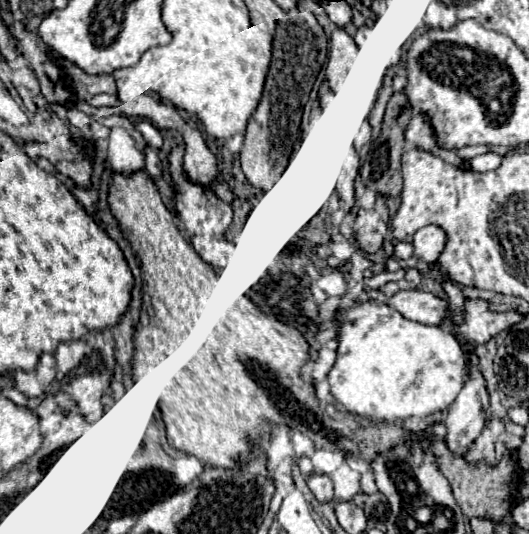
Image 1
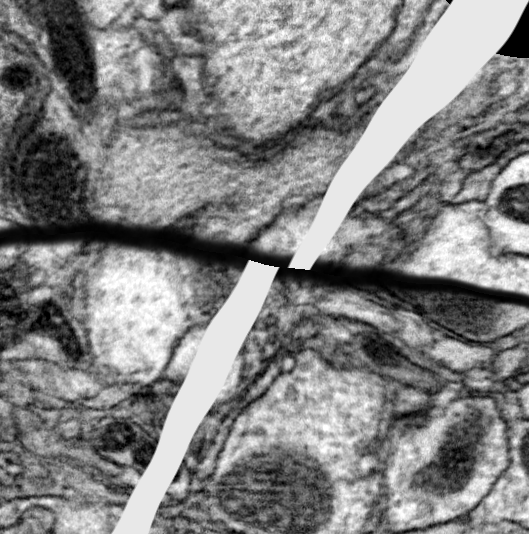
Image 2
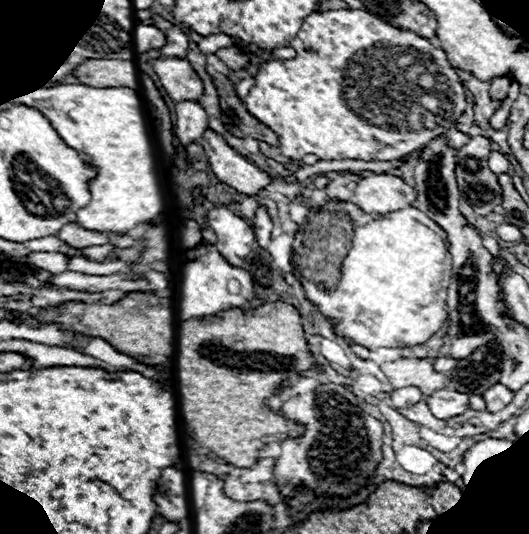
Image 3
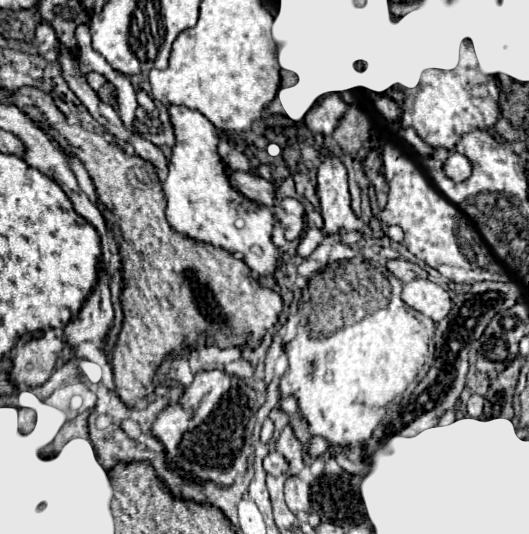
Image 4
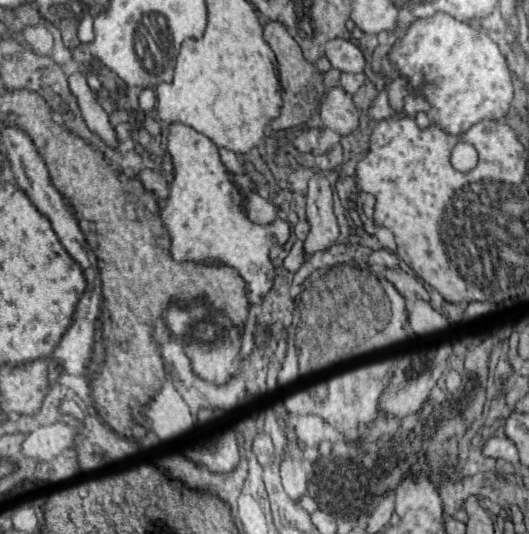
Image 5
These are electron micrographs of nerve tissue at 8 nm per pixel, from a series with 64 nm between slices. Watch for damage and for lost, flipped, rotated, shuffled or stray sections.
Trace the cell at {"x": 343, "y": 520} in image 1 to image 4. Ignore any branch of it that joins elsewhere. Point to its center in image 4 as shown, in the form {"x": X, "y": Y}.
{"x": 297, "y": 492}

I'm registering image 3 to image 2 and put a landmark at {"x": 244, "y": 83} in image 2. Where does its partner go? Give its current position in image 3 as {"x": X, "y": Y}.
{"x": 164, "y": 427}

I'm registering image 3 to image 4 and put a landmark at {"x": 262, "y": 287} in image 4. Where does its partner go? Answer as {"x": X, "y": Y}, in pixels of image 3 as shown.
{"x": 263, "y": 310}

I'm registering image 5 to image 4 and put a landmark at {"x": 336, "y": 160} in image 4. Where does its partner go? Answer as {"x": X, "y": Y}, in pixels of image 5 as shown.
{"x": 322, "y": 174}

